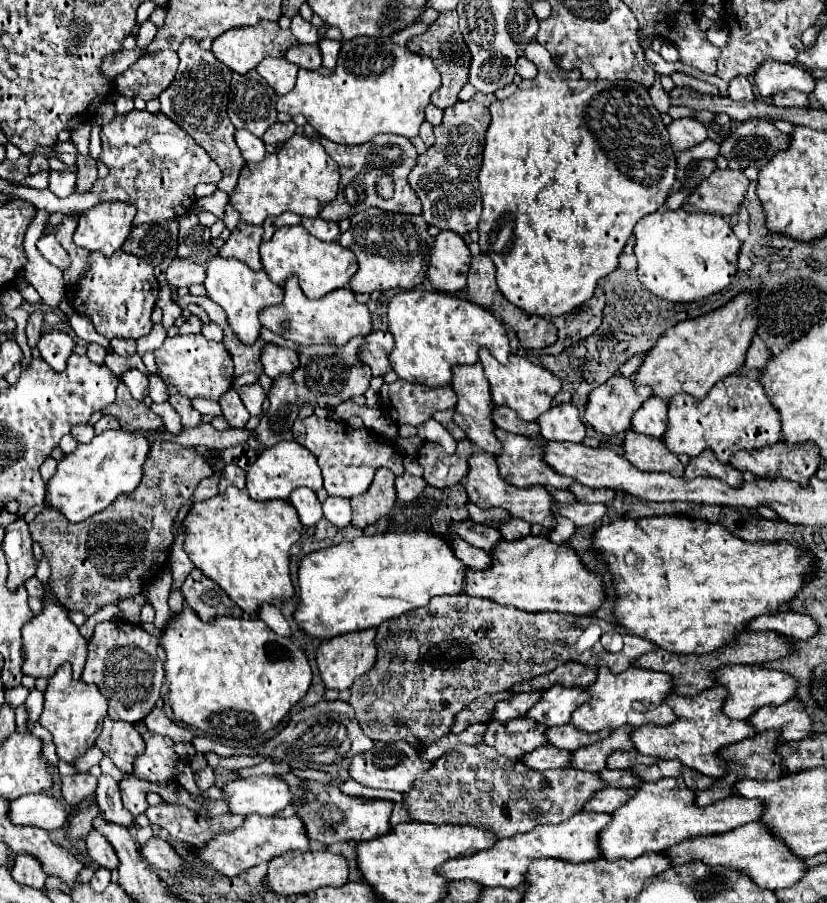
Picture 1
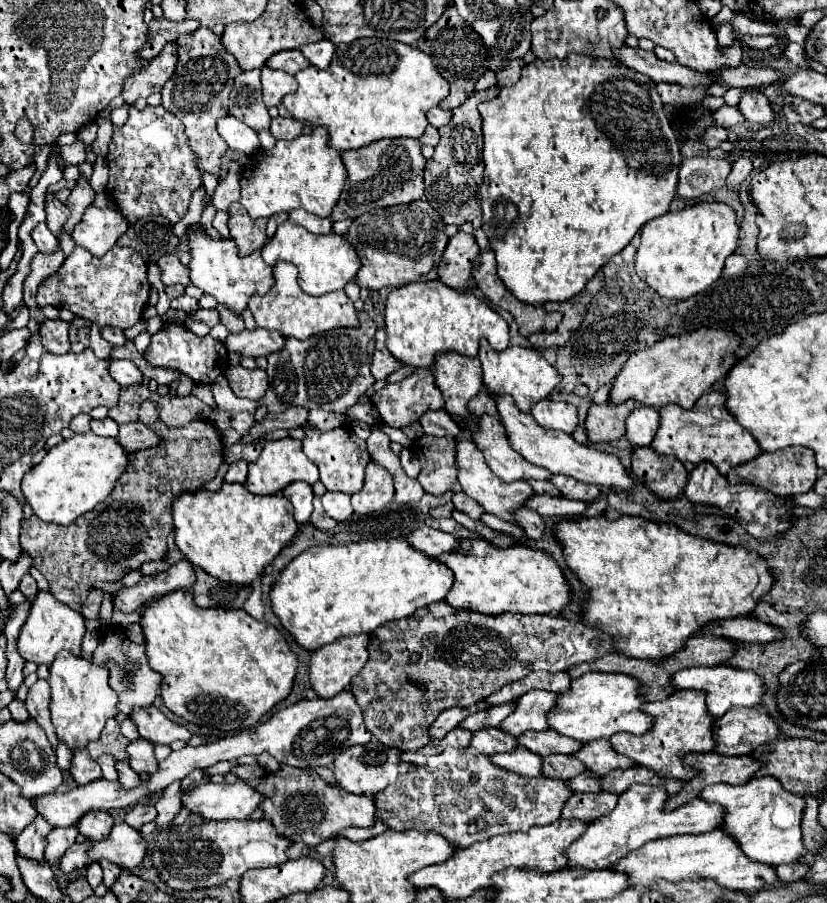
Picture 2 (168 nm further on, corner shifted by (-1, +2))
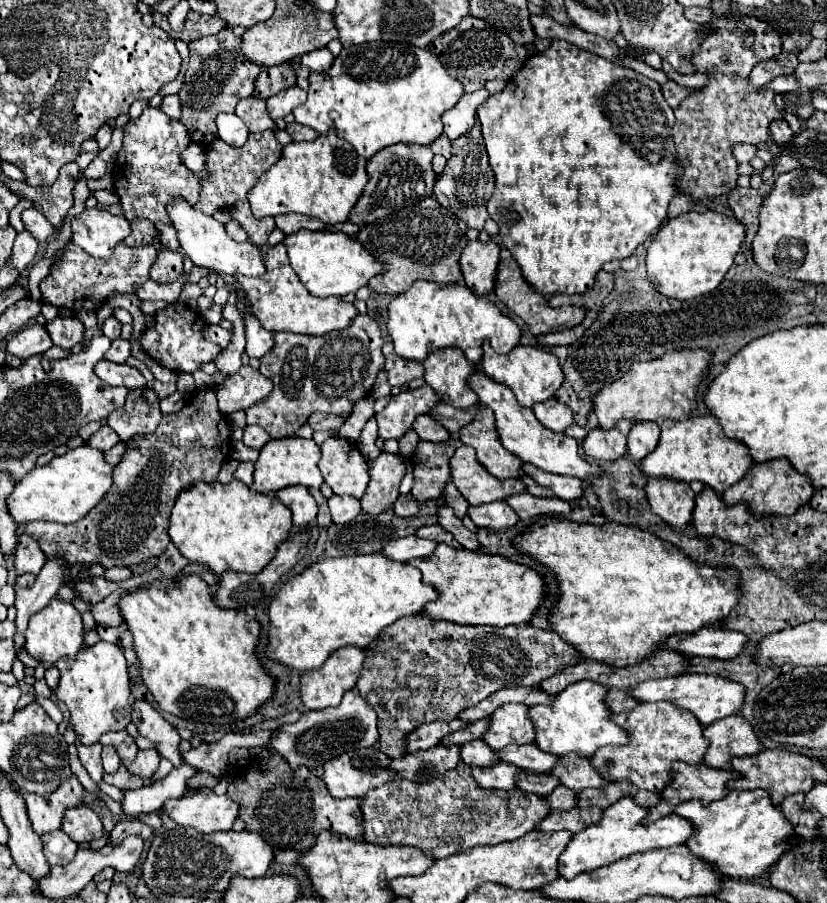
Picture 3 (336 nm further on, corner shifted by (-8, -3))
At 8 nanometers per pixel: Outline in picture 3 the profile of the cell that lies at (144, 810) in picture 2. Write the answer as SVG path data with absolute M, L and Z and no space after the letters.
M122 819L114 825L110 833L110 843L120 843L120 839L126 839L128 835L140 835L146 841L146 839L152 839L154 829L138 819Z

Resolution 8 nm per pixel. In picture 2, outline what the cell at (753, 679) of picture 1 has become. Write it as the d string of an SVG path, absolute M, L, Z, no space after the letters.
M725 664L679 670L671 678L671 686L675 690L691 688L691 690L705 692L705 704L707 704L707 710L713 718L719 718L721 714L725 714L727 710L737 708L737 706L757 706L761 702L761 696L763 696L763 682L753 672L733 670L731 666L725 666Z

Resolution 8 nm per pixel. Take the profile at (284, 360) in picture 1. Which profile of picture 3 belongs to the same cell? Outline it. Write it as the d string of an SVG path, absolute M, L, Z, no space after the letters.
M244 315L246 323L246 353L248 357L264 357L274 347L274 337L270 331L260 327L258 319L254 315Z

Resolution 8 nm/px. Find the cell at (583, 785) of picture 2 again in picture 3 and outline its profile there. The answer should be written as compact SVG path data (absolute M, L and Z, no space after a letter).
M556 787L552 793L550 793L550 807L552 811L554 809L572 809L572 807L578 807L578 793L576 791L568 791L566 787Z

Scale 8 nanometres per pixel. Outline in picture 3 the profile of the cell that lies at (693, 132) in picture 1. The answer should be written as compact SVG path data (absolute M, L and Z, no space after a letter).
M738 143L736 147L732 147L732 155L738 159L738 163L748 163L756 155L756 147L746 145L746 143Z

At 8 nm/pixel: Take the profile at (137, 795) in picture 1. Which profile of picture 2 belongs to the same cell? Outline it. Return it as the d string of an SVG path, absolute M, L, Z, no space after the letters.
M125 760L115 762L115 768L117 768L117 774L119 774L119 782L121 782L125 788L133 788L133 786L137 786L137 782L141 782L141 780L139 780L139 774L131 770L129 762L125 762Z

